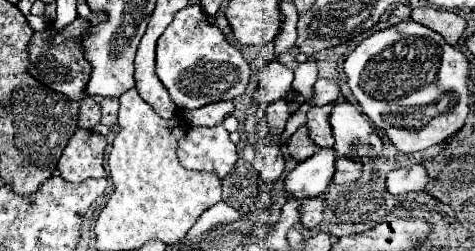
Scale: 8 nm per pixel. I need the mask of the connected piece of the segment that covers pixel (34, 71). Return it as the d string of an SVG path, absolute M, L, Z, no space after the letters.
M77 18L73 24L69 24L61 34L57 34L49 42L47 42L49 28L45 32L35 32L29 42L29 56L31 56L29 72L31 72L31 76L39 78L51 90L61 92L71 100L83 100L89 76L91 76L91 64L85 60L83 46L81 46L87 32L89 32L89 22L85 18Z

